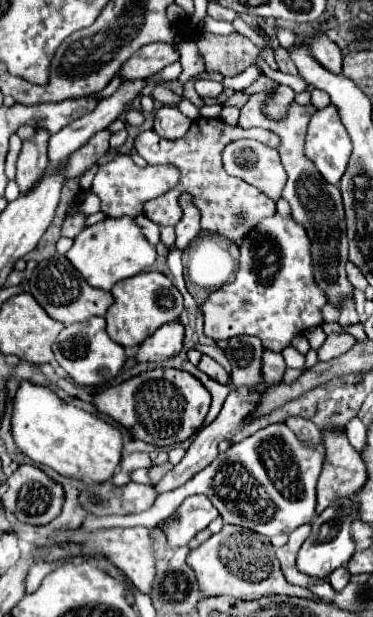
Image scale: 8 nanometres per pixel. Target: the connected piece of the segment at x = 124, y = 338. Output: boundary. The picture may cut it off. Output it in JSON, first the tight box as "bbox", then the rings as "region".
{"bbox":[105,272,183,350],"region":[[[143,272],[133,278],[121,280],[113,286],[111,294],[115,302],[105,316],[105,320],[109,322],[109,336],[127,350],[137,348],[147,336],[151,336],[165,322],[177,320],[183,310],[183,296],[173,286],[173,282],[161,272]]]}

